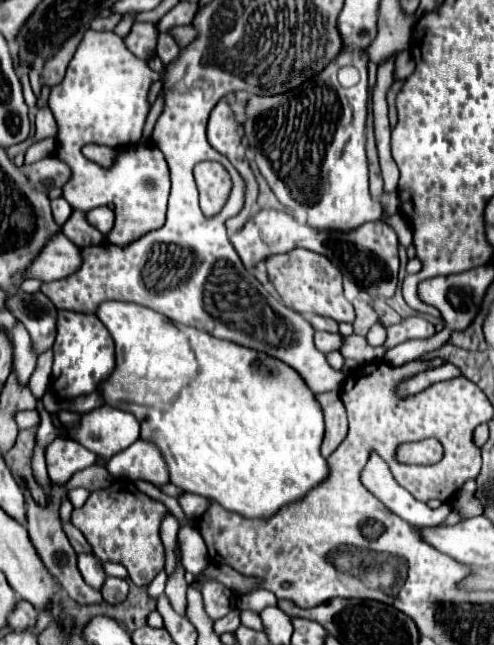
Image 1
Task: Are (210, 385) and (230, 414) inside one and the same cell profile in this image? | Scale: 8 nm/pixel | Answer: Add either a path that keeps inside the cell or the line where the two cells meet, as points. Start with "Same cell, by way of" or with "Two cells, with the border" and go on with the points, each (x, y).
Same cell, by way of (218, 400)

